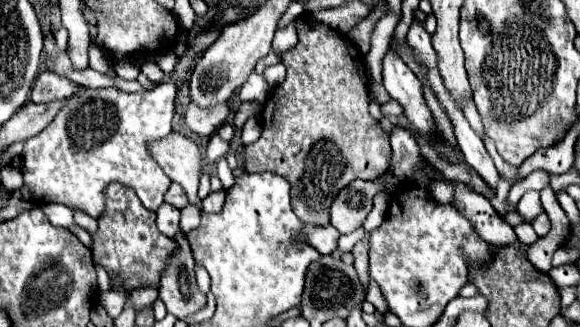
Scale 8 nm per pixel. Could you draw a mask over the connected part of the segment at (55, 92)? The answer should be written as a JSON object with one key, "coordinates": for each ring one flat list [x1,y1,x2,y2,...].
{"coordinates":[[43,71,37,75,33,89,31,89,31,101,33,103,49,103,49,101,57,101,57,99,65,99,69,97,69,93,73,93,73,89,77,89,77,83,59,77,51,71]]}

